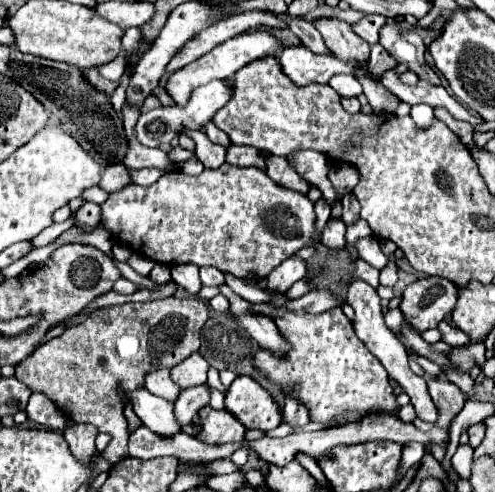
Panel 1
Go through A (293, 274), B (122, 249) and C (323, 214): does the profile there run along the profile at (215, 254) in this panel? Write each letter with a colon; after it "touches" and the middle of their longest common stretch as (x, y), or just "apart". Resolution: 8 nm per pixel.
A: touches (277, 266)
B: touches (125, 242)
C: touches (314, 222)

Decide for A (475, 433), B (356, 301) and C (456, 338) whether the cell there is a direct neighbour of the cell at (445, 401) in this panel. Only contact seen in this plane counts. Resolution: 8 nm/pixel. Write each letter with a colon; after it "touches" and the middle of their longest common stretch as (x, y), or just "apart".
A: apart
B: touches (431, 399)
C: apart

